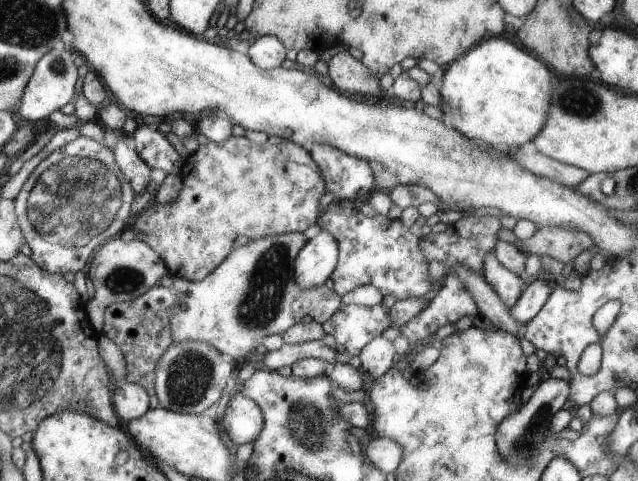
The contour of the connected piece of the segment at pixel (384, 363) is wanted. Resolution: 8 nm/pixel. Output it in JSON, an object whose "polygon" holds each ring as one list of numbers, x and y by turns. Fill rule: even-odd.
{"polygon":[[378,336,364,345,359,357,362,370,372,378,380,378,394,365,394,344,391,340]]}

